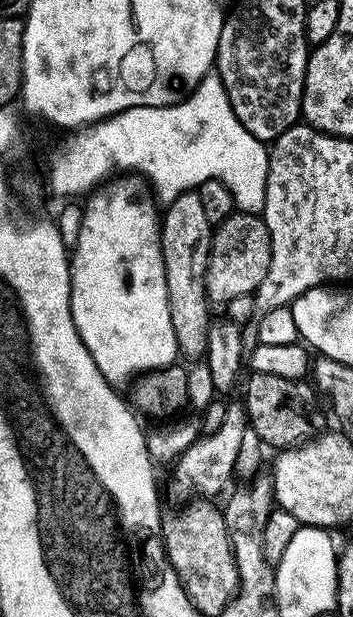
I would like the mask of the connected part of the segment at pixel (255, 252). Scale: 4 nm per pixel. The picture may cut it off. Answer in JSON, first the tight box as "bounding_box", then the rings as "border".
{"bounding_box":[204,211,272,303],"border":[[[234,211],[221,225],[215,226],[212,251],[208,256],[208,273],[204,276],[209,302],[227,303],[240,295],[255,294],[266,279],[272,259],[272,236],[263,216]]]}

